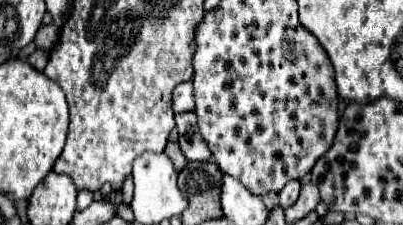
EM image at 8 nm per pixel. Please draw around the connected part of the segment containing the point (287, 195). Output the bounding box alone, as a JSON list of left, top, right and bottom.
[277,180,301,208]

